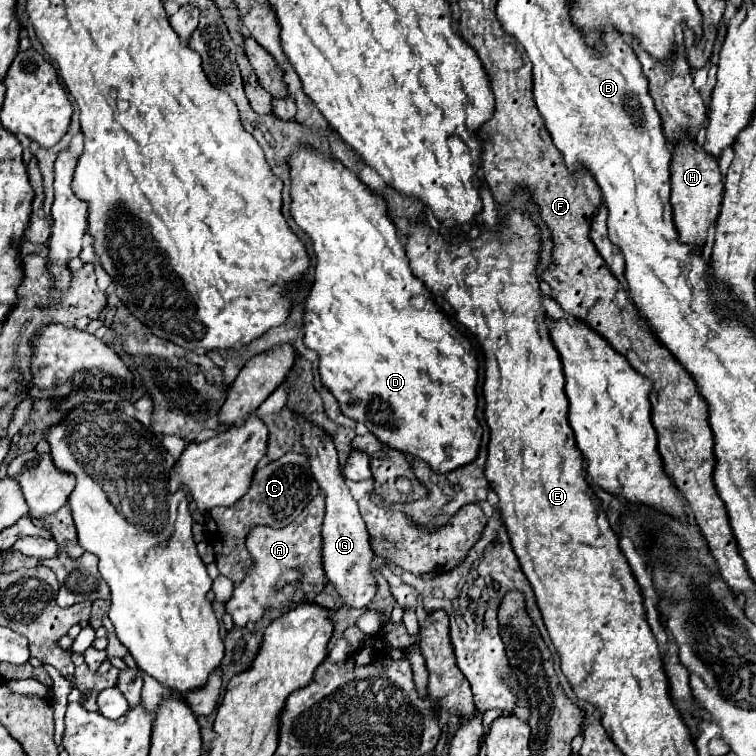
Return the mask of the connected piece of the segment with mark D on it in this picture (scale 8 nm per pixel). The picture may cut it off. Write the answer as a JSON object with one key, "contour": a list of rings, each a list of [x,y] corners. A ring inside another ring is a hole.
{"contour":[[[298,146],[290,154],[290,180],[290,214],[310,236],[316,254],[316,276],[304,300],[302,322],[304,344],[320,356],[322,384],[340,402],[344,416],[366,424],[390,448],[412,452],[438,472],[472,462],[482,440],[482,426],[476,422],[476,352],[432,302],[424,282],[412,274],[384,198],[374,194],[342,162],[326,158],[310,146]]]}

